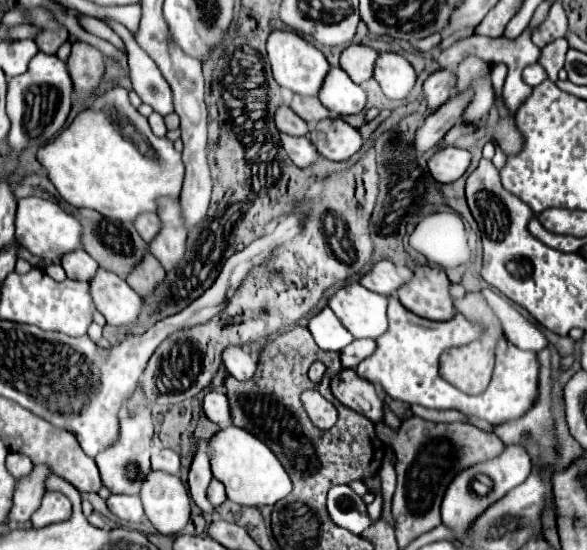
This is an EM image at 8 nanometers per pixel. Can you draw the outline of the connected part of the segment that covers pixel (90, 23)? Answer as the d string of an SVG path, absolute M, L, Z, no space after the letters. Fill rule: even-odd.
M84 17L84 19L80 19L80 25L88 31L88 33L92 33L92 35L98 35L98 37L102 37L102 39L106 39L106 41L110 41L114 47L118 47L120 51L124 51L124 43L122 43L122 39L104 23L104 21L100 21L100 19L96 19L96 17Z

